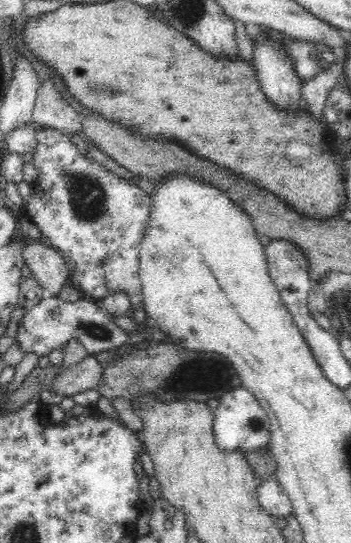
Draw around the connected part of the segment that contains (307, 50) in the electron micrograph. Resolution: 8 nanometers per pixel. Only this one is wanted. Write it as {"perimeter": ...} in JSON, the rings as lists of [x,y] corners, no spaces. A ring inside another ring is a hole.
{"perimeter":[[[248,27],[246,34],[252,43],[253,50],[267,39],[271,39],[273,43],[279,43],[287,53],[287,57],[293,61],[293,69],[303,85],[320,72],[327,70],[335,60],[333,48],[324,42],[313,44],[304,40],[295,40],[272,28]]]}

